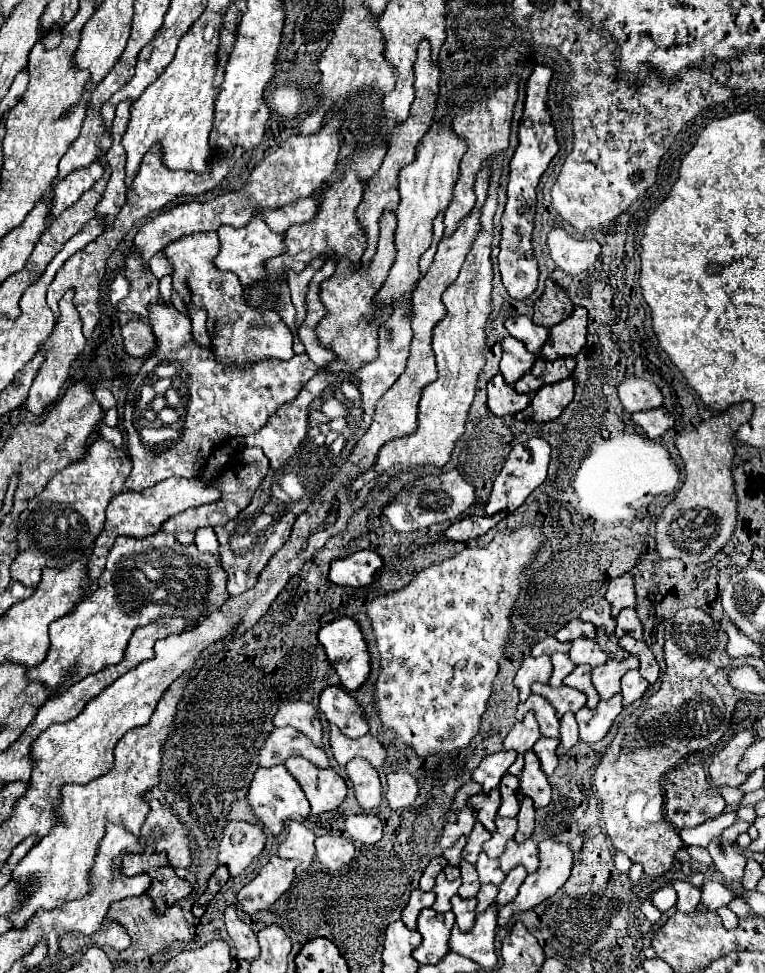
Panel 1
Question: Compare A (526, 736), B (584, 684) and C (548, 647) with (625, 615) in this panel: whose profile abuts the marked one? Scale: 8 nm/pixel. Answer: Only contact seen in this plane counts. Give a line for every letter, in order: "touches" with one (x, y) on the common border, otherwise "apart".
A: apart
B: apart
C: apart

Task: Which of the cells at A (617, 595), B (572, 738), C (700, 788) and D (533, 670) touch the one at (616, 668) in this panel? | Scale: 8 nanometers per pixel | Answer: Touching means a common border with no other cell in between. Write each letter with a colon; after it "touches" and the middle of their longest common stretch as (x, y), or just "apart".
A: apart
B: apart
C: apart
D: apart

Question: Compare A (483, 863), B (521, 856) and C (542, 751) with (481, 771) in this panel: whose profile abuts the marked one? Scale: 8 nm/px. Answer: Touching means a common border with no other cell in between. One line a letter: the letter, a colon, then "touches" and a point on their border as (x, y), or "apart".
A: apart
B: apart
C: apart

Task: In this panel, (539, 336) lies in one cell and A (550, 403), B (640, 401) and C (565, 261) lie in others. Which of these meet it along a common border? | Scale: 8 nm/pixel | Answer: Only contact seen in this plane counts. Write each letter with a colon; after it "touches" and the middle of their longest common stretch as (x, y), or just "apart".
A: apart
B: apart
C: apart

